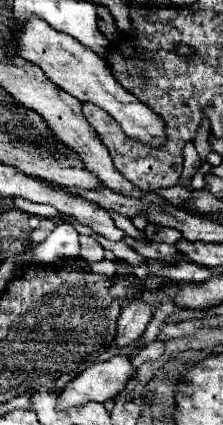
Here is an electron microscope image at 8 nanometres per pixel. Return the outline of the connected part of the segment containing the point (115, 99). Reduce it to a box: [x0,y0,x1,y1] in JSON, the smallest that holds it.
[17,17,165,147]

